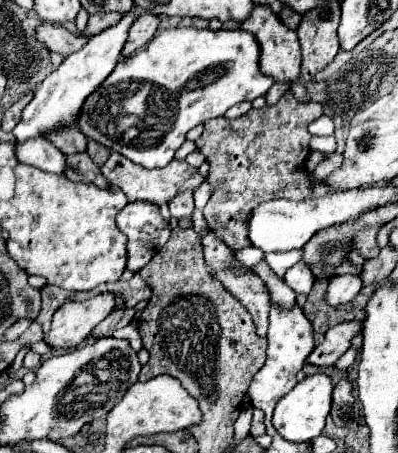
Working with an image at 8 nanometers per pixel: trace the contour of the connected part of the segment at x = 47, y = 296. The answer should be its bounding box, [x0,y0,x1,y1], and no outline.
[38,286,70,334]

